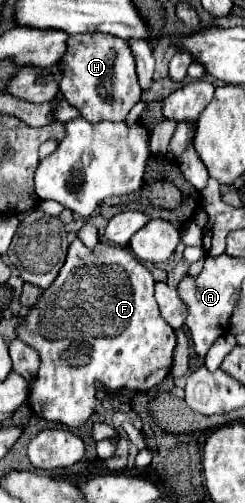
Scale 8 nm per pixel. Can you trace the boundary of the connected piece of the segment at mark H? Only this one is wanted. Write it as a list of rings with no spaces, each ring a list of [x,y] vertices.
[[[101,32],[69,36],[67,50],[59,64],[63,70],[63,78],[59,82],[61,94],[71,106],[79,110],[81,118],[91,124],[103,120],[123,122],[129,110],[141,100],[141,88],[135,74],[135,58],[125,40],[117,40],[115,36],[105,36]]]

